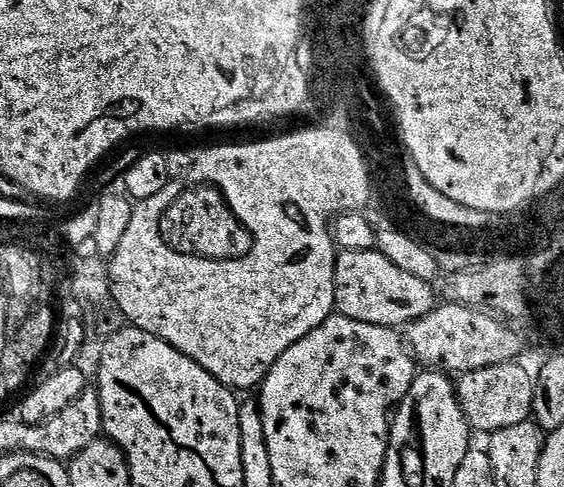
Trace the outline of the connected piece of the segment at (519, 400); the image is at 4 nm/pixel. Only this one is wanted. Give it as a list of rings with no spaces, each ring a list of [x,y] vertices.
[[[515,361],[503,362],[490,368],[478,368],[458,378],[458,393],[464,414],[473,431],[491,436],[502,428],[522,424],[533,417],[532,405],[536,395],[533,375],[528,375],[524,366],[516,366]]]

